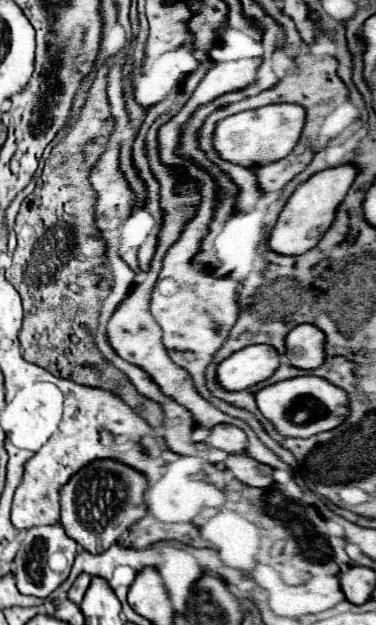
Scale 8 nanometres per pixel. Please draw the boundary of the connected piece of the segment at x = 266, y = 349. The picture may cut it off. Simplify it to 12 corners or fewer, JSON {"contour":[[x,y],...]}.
{"contour":[[246,346],[218,366],[218,382],[244,390],[270,378],[280,354]]}

